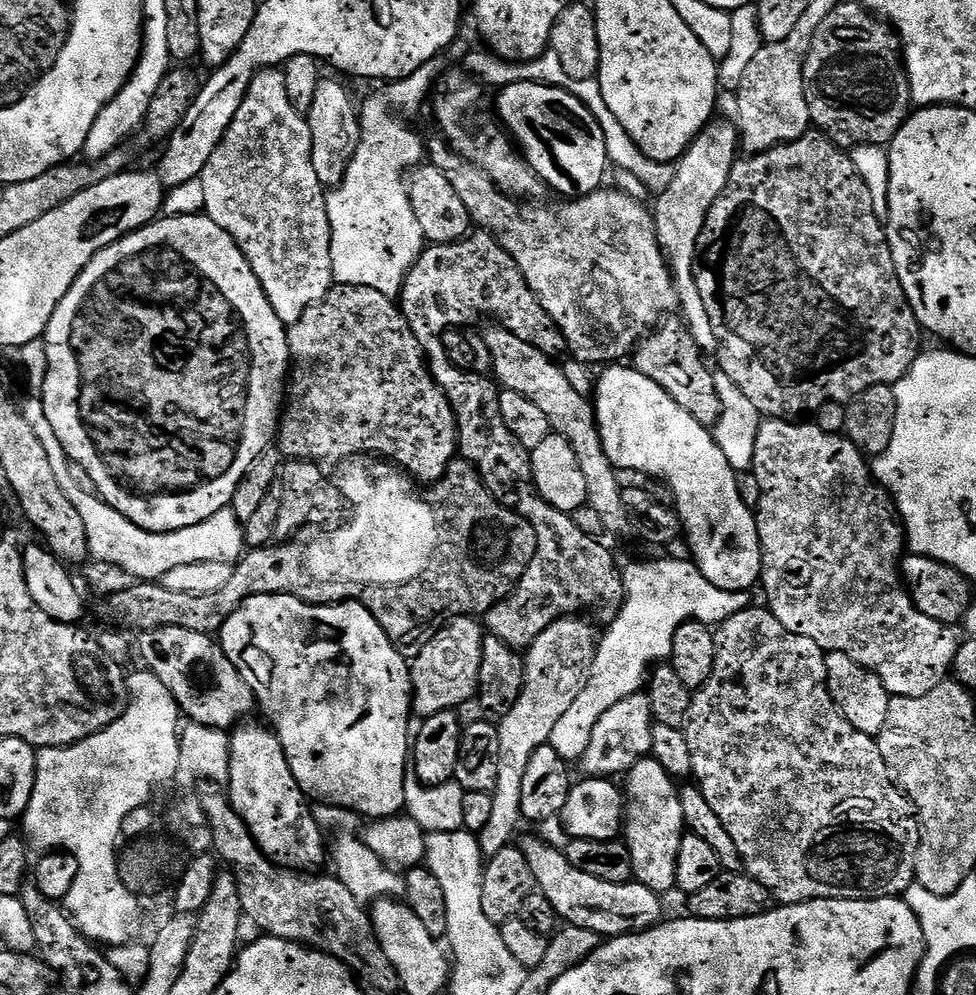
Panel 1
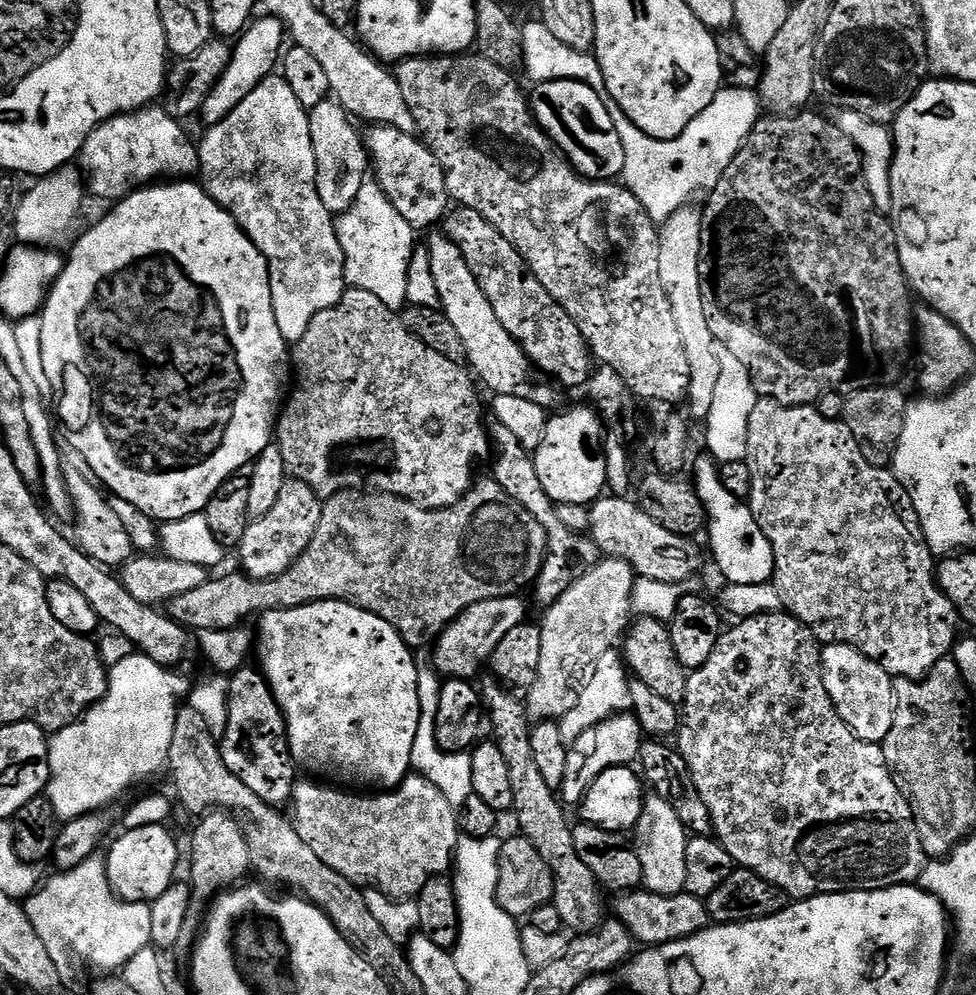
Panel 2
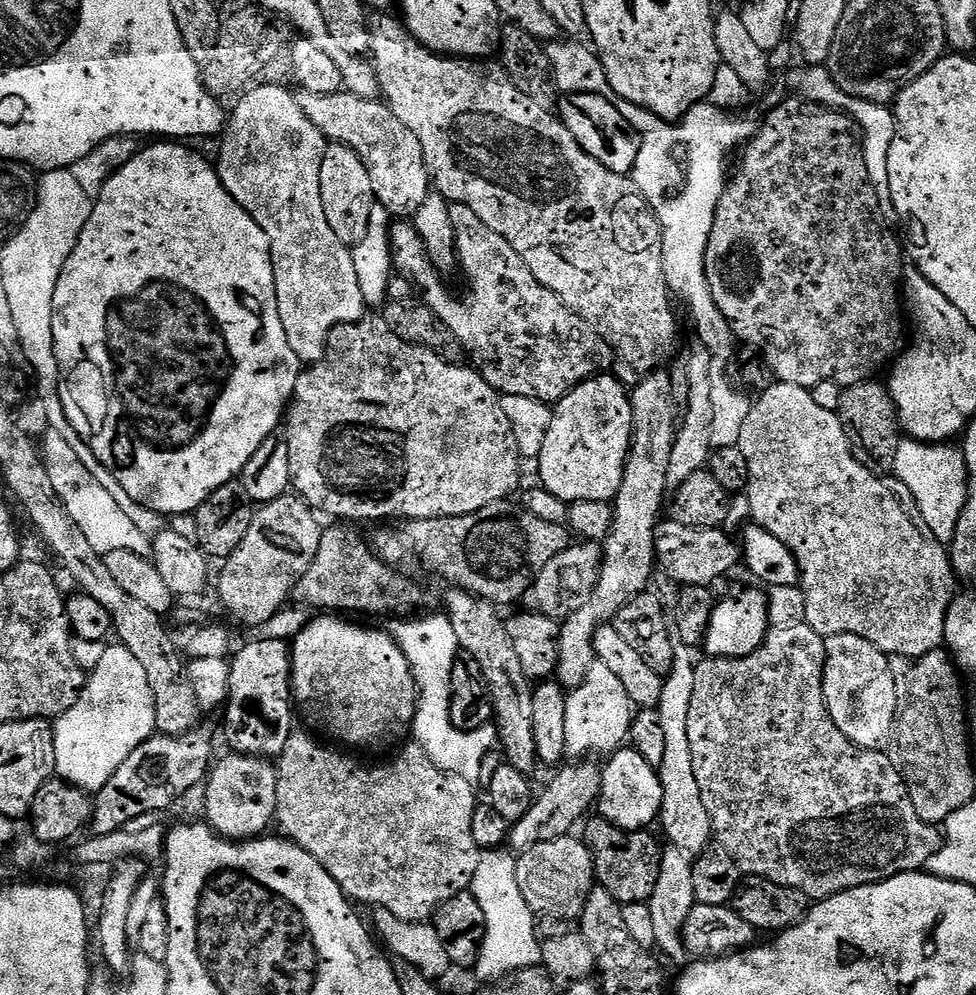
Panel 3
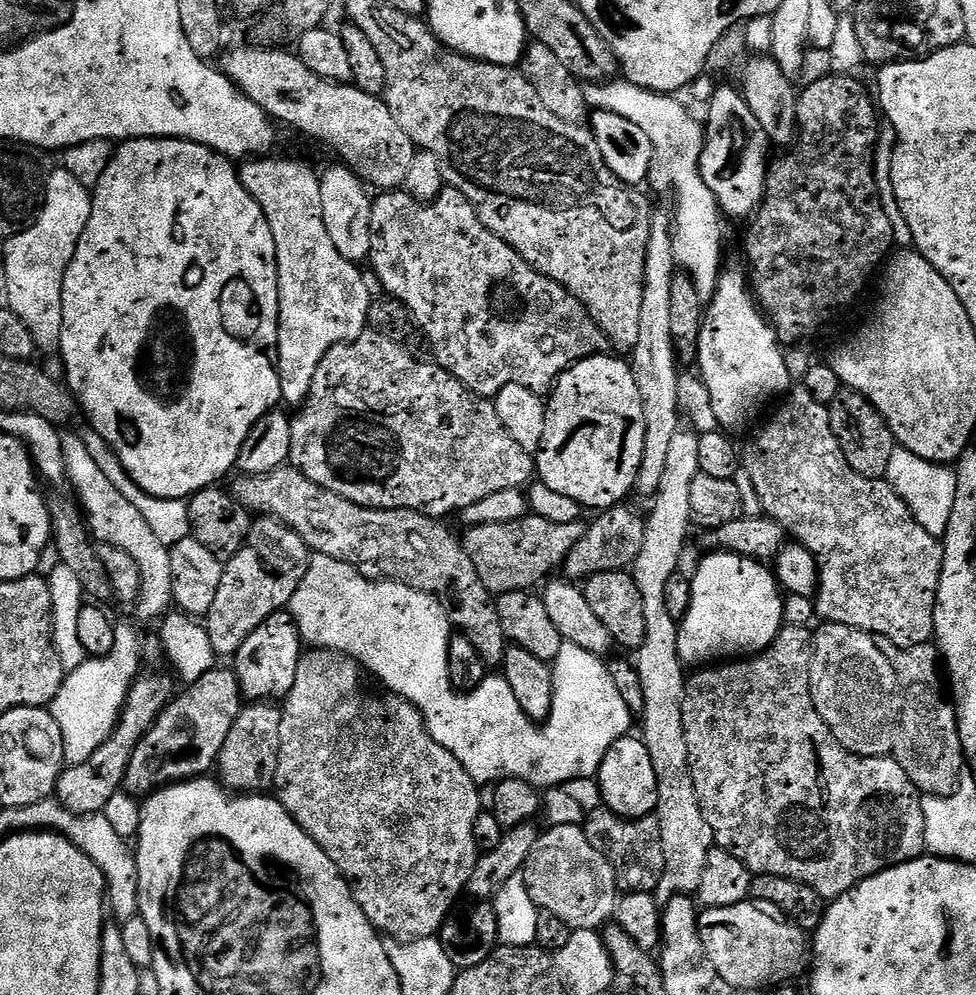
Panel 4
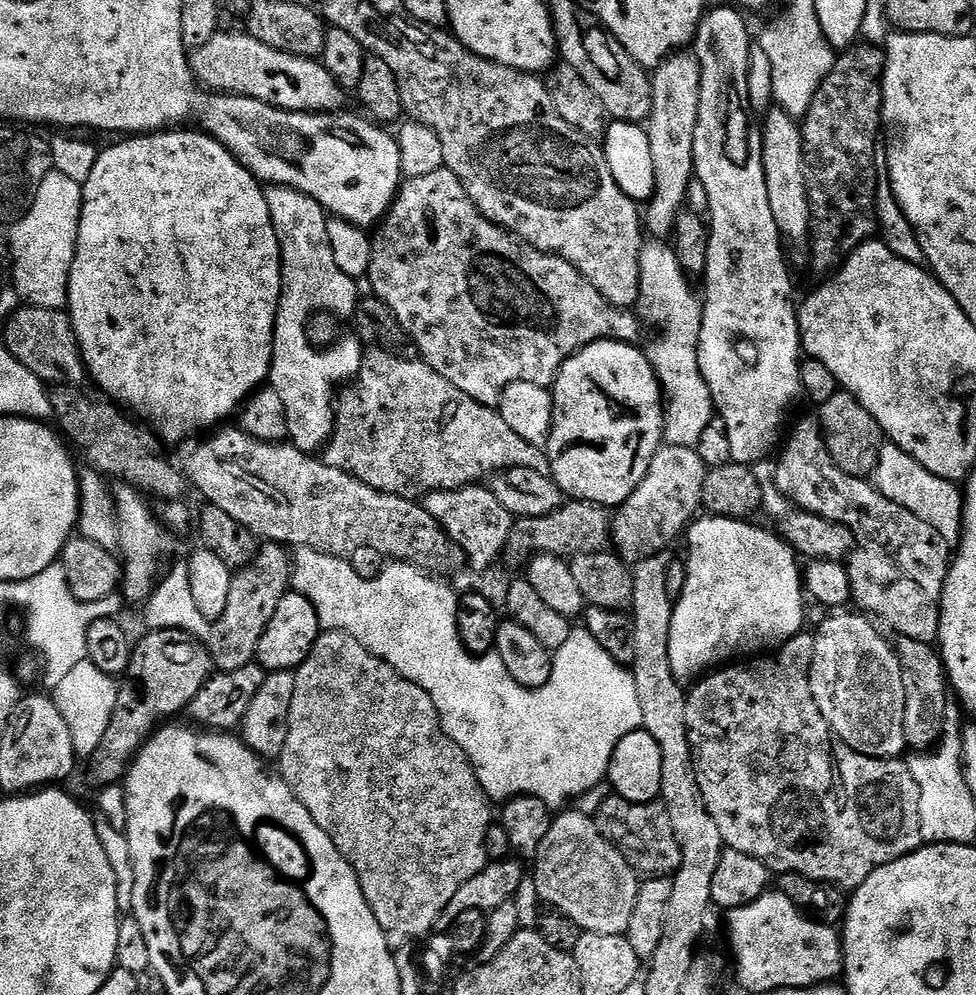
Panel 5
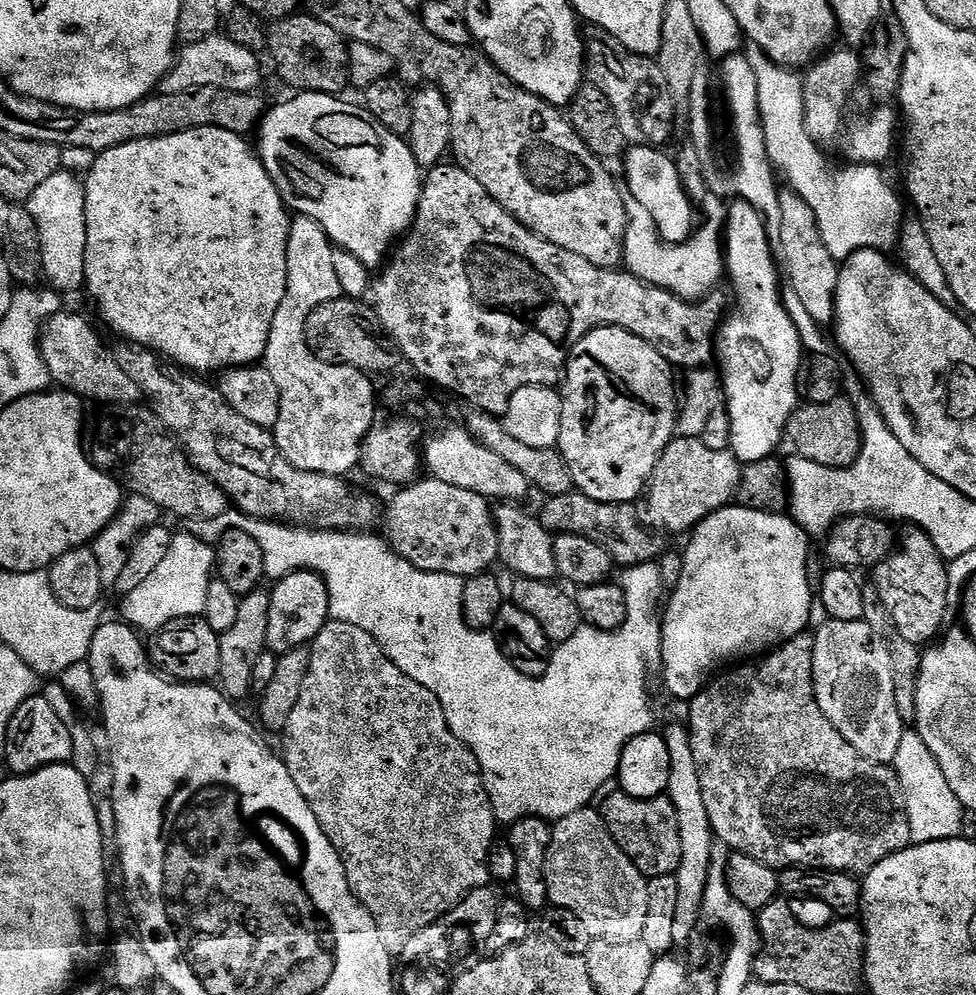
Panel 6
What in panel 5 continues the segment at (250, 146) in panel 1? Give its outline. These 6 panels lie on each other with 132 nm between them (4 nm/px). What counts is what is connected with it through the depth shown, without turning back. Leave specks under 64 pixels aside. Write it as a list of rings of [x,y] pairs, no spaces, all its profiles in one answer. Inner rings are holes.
[[[272,186],[265,191],[264,197],[270,206],[270,218],[280,243],[280,305],[272,339],[270,386],[282,397],[282,406],[286,406],[288,440],[298,450],[316,454],[336,431],[334,405],[338,389],[345,382],[355,381],[365,349],[356,338],[341,339],[331,348],[318,349],[306,338],[306,326],[317,313],[351,317],[362,293],[356,289],[357,281],[342,274],[334,262],[328,233],[330,216],[321,204],[293,188]]]

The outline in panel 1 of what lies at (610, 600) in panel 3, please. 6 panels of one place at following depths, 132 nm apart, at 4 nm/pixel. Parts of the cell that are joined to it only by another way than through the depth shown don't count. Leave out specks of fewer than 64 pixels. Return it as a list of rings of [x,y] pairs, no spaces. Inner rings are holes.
[[[584,618],[559,620],[550,625],[526,650],[524,656],[524,685],[514,710],[498,720],[498,782],[492,791],[494,807],[490,809],[490,819],[485,828],[478,834],[480,849],[485,858],[498,854],[498,850],[509,847],[517,839],[522,825],[522,782],[526,779],[526,766],[538,746],[549,743],[554,726],[562,719],[562,714],[570,709],[578,694],[592,675],[592,664],[595,661],[598,643],[598,632],[595,632]]]

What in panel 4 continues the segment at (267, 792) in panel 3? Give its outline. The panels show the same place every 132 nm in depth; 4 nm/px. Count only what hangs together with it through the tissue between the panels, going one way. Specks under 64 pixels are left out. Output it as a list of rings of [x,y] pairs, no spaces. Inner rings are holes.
[[[275,703],[244,706],[230,728],[218,761],[218,779],[236,794],[264,794],[275,785],[282,734],[282,711]]]

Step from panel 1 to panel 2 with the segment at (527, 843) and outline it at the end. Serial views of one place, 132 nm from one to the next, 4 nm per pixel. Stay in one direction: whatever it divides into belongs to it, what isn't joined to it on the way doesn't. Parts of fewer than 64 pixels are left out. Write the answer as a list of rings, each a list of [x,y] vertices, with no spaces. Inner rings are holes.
[[[633,890],[617,895],[615,919],[628,927],[635,941],[644,946],[669,944],[675,940],[685,940],[696,936],[709,927],[710,921],[704,900],[689,892],[679,892],[676,896],[663,896],[647,890]]]

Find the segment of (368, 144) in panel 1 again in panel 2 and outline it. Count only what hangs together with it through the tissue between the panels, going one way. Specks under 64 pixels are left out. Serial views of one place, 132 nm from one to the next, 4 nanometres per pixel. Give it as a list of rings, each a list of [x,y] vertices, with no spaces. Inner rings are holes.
[[[375,179],[365,180],[354,206],[339,213],[335,221],[338,242],[344,255],[344,279],[358,290],[370,290],[382,298],[391,312],[403,313],[408,300],[408,271],[412,268],[412,247],[416,244],[417,233],[394,210],[390,198],[380,189]]]

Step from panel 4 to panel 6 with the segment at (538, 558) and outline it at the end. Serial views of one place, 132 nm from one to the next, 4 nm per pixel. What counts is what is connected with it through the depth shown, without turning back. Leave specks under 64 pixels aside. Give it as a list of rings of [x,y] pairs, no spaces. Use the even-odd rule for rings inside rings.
[[[575,490],[561,496],[547,497],[543,502],[544,509],[538,512],[538,519],[547,532],[590,538],[590,542],[598,542],[602,550],[610,553],[617,565],[651,564],[661,555],[661,537],[645,528],[632,504],[598,502]]]

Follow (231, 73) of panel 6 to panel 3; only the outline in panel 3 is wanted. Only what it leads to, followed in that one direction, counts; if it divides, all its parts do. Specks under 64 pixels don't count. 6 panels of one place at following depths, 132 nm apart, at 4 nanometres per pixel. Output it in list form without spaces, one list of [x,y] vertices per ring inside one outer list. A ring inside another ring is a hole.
[[[301,91],[298,99],[306,118],[318,126],[318,130],[329,141],[337,144],[347,144],[362,158],[366,166],[366,174],[370,174],[370,186],[375,203],[380,204],[387,212],[396,218],[415,217],[418,206],[428,197],[430,191],[430,177],[428,167],[422,154],[422,142],[414,138],[414,130],[406,130],[398,118],[388,108],[388,105],[379,99],[363,100],[352,92],[339,91],[334,94],[312,94]]]

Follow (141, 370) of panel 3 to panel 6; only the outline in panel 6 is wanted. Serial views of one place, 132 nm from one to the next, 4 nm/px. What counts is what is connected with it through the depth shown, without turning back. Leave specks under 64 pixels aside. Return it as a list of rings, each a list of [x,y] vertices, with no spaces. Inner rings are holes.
[[[199,128],[186,130],[182,134],[126,142],[126,146],[114,146],[114,150],[99,153],[94,166],[87,172],[84,197],[86,198],[84,288],[92,295],[105,326],[114,335],[121,336],[124,339],[121,341],[129,345],[150,348],[193,374],[246,368],[263,361],[274,314],[278,314],[278,306],[282,306],[282,298],[286,298],[288,289],[286,246],[292,222],[288,205],[280,197],[280,192],[274,186],[270,174],[266,174],[266,166],[260,161],[257,149],[245,137],[230,130]]]

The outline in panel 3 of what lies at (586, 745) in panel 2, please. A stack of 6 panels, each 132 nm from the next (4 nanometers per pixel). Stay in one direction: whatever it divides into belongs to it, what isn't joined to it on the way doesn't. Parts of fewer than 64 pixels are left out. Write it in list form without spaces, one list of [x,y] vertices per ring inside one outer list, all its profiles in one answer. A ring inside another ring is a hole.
[[[588,762],[568,763],[565,763],[559,769],[561,772],[545,786],[544,793],[541,796],[539,793],[535,797],[530,810],[526,810],[526,814],[522,814],[522,818],[518,818],[518,822],[511,825],[510,844],[513,844],[516,850],[523,850],[538,842],[550,842],[559,836],[569,835],[573,831],[572,827],[576,823],[577,827],[591,813],[588,812],[591,808],[593,811],[600,795],[601,769],[595,768],[592,764],[584,764]]]

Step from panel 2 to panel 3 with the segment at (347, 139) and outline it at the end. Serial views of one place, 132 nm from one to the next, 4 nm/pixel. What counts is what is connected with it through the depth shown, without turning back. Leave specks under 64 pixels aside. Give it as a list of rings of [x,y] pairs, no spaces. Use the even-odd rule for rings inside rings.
[[[329,143],[322,158],[322,207],[326,210],[330,230],[338,234],[343,244],[356,244],[362,234],[366,234],[373,203],[370,174],[366,174],[366,166],[360,155],[347,144]]]

